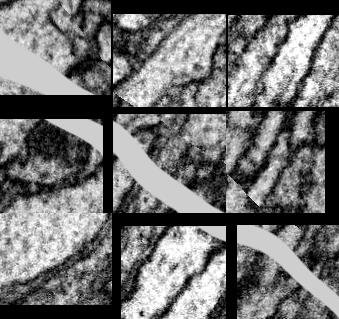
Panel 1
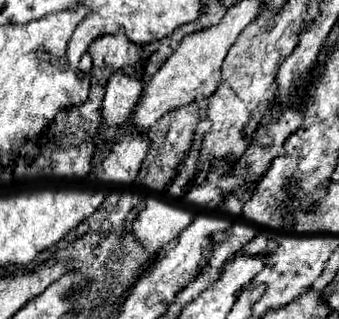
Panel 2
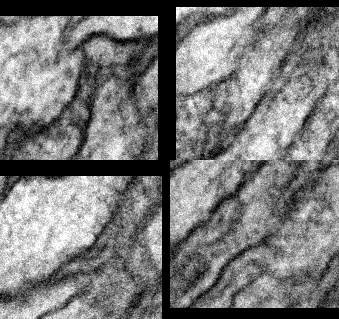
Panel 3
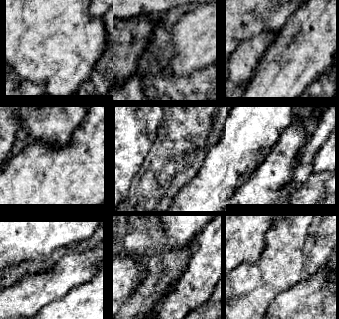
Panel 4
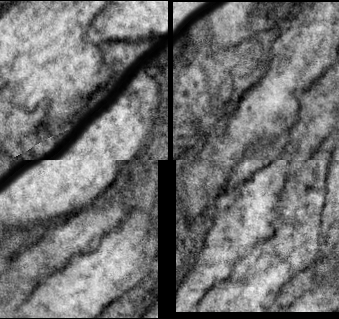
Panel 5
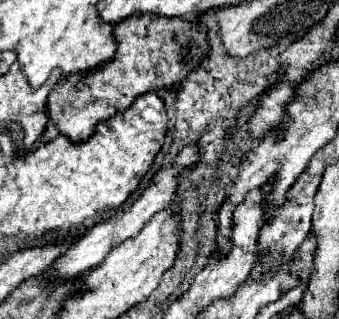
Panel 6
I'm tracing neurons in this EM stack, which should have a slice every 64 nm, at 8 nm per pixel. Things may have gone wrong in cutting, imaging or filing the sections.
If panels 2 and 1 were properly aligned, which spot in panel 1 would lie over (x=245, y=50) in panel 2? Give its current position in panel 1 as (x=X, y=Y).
(x=241, y=37)

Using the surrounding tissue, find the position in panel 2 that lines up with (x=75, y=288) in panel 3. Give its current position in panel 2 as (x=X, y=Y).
(x=84, y=251)

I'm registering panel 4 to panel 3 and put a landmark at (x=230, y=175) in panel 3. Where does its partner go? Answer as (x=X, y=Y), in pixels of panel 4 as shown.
(x=226, y=177)

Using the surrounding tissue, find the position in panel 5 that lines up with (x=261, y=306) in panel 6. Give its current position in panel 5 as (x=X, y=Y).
(x=272, y=288)

